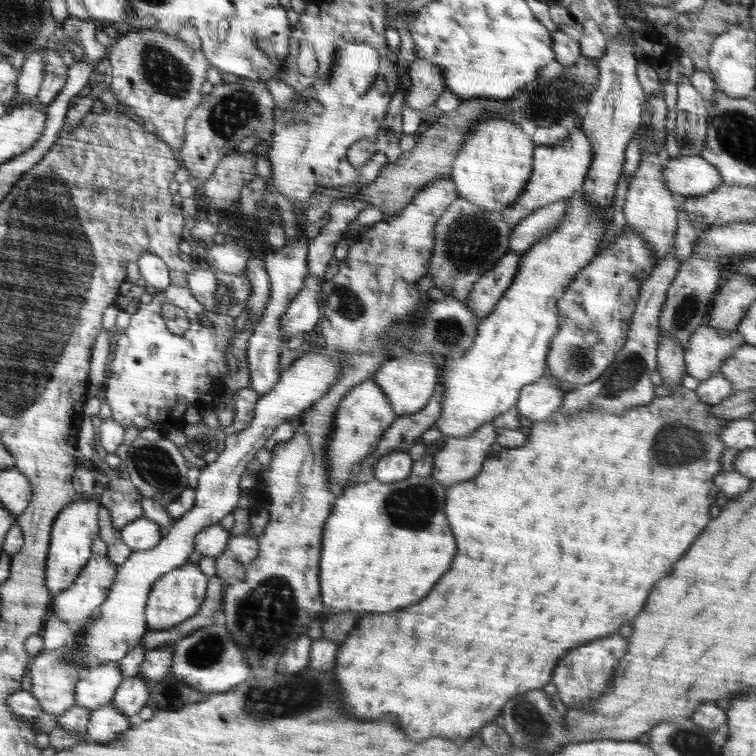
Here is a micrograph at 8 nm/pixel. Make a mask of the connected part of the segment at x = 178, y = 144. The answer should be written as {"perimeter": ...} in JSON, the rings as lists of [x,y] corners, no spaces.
{"perimeter":[[[142,30],[121,35],[115,44],[109,47],[107,54],[112,66],[112,83],[109,89],[120,102],[120,108],[132,109],[134,116],[141,122],[150,122],[156,127],[157,135],[172,149],[180,149],[185,142],[185,123],[189,115],[200,105],[202,84],[206,82],[206,72],[212,63],[200,49],[188,47],[176,34],[169,35],[162,31]]]}

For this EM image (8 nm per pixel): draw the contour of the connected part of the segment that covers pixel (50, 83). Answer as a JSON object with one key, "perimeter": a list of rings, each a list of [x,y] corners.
{"perimeter":[[[47,49],[44,52],[46,61],[46,76],[38,90],[38,102],[44,107],[48,107],[56,95],[64,88],[64,83],[68,79],[68,65],[64,63],[59,52]]]}

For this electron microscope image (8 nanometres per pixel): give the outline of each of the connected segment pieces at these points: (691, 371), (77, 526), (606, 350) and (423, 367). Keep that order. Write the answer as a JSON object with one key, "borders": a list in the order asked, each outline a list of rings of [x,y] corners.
{"borders":[[[[700,325],[690,337],[688,348],[684,352],[684,364],[687,374],[699,382],[714,375],[732,356],[732,352],[746,341],[738,329],[716,329],[712,325]]],[[[77,498],[70,506],[60,511],[52,525],[50,546],[46,559],[46,584],[49,596],[54,601],[74,585],[80,571],[92,557],[92,543],[99,536],[99,498]]],[[[624,226],[622,234],[576,274],[556,302],[560,330],[550,342],[545,374],[556,377],[566,391],[600,378],[624,346],[640,288],[656,261],[649,242]]],[[[404,353],[398,358],[388,358],[382,366],[376,368],[376,372],[372,374],[372,379],[381,386],[382,391],[386,394],[392,409],[396,416],[404,416],[414,414],[433,396],[436,385],[440,384],[441,364],[436,364],[434,357],[428,353]]]]}

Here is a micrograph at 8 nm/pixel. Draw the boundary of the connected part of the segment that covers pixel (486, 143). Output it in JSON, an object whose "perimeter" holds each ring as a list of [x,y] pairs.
{"perimeter":[[[481,119],[473,125],[452,163],[451,180],[457,197],[486,210],[502,212],[524,193],[533,172],[535,143],[521,126],[503,119]]]}

